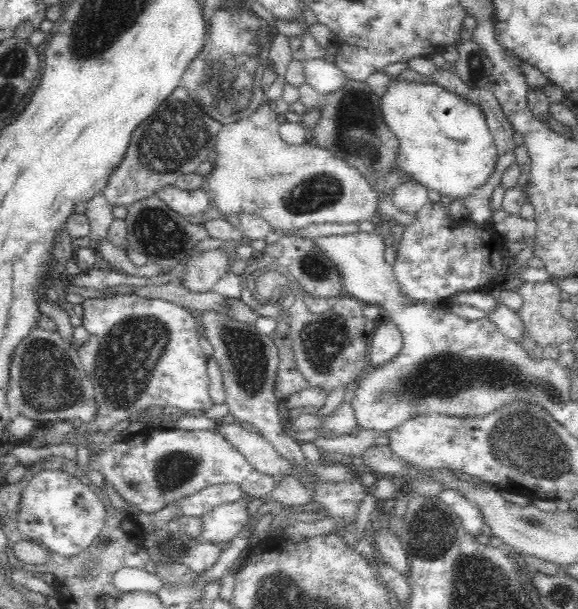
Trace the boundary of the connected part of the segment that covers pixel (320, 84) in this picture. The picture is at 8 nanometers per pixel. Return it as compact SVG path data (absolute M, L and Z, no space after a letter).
M322 57L307 58L299 64L303 74L304 84L310 85L319 95L337 91L347 80L334 62Z

